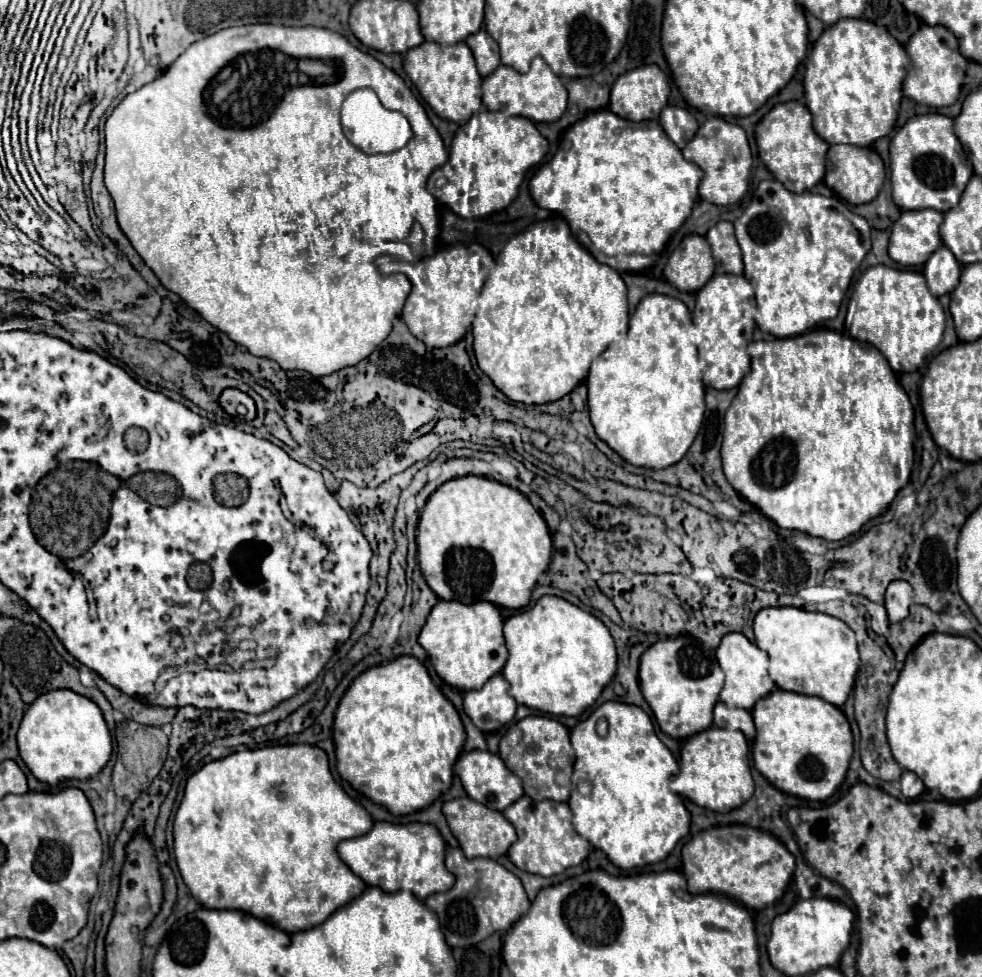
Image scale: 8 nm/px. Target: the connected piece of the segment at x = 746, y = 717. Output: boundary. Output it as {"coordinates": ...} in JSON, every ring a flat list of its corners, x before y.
{"coordinates":[[718,702,714,708,714,726,724,730,740,730,748,740,756,736,756,728,752,724,750,712,742,708,728,708,722,702]]}

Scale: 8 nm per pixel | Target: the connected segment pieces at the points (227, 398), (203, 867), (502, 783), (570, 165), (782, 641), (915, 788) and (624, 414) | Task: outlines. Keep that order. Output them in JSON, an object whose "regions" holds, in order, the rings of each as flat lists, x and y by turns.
{"regions":[[[234,388,224,390,222,396,220,396,220,404,222,404,222,408,224,408,230,416,240,416,240,414,238,414,238,406,240,406,240,404,246,406,246,414,242,414,240,418,252,420,252,418,256,416,256,404,254,404,254,400,252,400,248,394,240,392,240,390,234,390]],[[288,744,288,746,268,746,268,748,258,748,258,750,242,750,234,752,222,760,208,762,204,768,200,768,196,774,192,774,186,782,186,792,180,802,180,808,174,818,174,858,178,864,178,870,182,874,184,884,188,886,190,894,210,910,242,910,270,926,280,928,282,932,294,934,308,930,312,926,322,924,336,908,348,904,348,900,360,896,366,890,366,884,346,866,340,862,336,854,336,844,344,838,356,838,366,834,372,828,374,820,370,814,354,802,332,778,330,766,328,766,328,756,322,748,310,746,310,744]],[[482,750,462,752,462,756,456,762,454,770,456,770,456,776,460,778,466,794,472,800,476,800,476,802,480,802,480,804,484,804,484,806,488,806,492,810,500,810,502,812,504,808,508,808,510,804,514,804,518,798,524,796,520,778,506,768,506,764,500,760,498,754,492,754,488,750,484,750,484,752]],[[610,110,588,114,584,120,570,126,564,134,570,148,560,148,550,162,540,166,530,180,530,194,540,208,558,212,566,218,574,238,584,246,588,236,588,252,602,264,618,272,642,272,652,266,654,256,664,248,668,238,690,216,698,200,698,184,702,178,696,164,684,160,682,152,668,140,656,120,632,122,616,116]],[[764,608,754,620,756,646,770,658,768,674,780,690,824,698,842,708,852,692,858,672,858,644,854,632,842,620,800,608]],[[904,772,900,784,902,784,902,794,910,800,914,800,916,796,920,796,924,792,924,784,914,772]],[[648,294,640,300,630,318,630,330,618,334,604,354,600,354,586,378,588,410,596,436,618,452,628,464,638,468,662,470,678,464,692,446,704,420,704,384,698,364,698,350,688,338,690,312,682,300,664,294]]]}

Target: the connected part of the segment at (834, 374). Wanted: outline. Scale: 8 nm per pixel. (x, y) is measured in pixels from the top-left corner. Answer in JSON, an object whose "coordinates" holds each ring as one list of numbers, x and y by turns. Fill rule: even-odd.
{"coordinates":[[826,328,804,332,804,336,776,338,770,342,752,342,748,346,748,356,752,362,752,372,744,376,744,380,740,382,738,394,724,416,722,469,732,488,740,492,744,500,756,506,762,514,766,514,766,518,770,518,780,528,800,530,824,540,844,540,856,534,868,520,886,512,890,502,896,498,898,490,902,490,910,480,914,457,914,412,908,394,900,386,897,374,892,372,892,368,888,368,884,356,880,356,880,352,876,352,876,348,872,348,870,344,860,344,844,332]]}

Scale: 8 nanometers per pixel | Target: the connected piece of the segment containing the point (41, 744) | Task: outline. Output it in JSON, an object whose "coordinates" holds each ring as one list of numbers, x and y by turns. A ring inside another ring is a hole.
{"coordinates":[[46,692,44,696,40,696,40,700,36,700,36,704,28,706,18,732,18,748,22,760,36,776,36,780,58,786,64,780,90,780,98,776,110,760,112,736,106,728,100,708,96,708,92,700,88,700,86,696,76,696,76,692]]}

